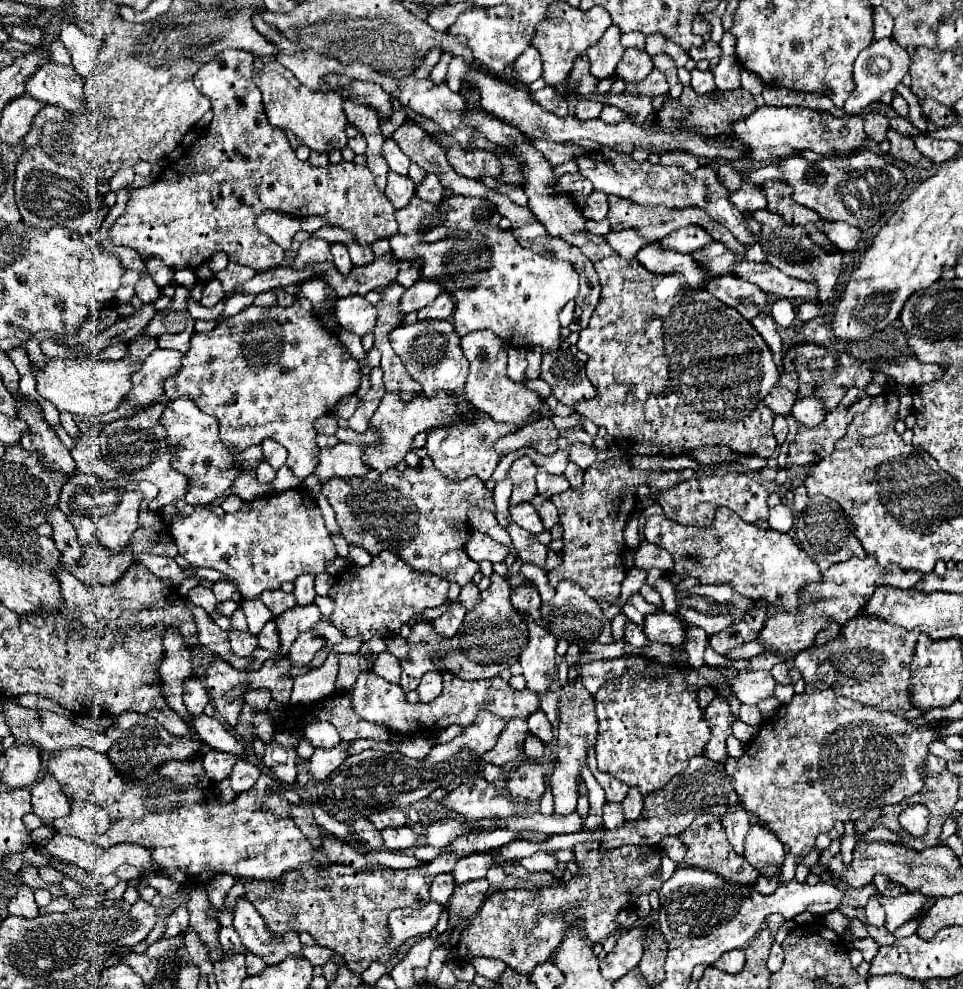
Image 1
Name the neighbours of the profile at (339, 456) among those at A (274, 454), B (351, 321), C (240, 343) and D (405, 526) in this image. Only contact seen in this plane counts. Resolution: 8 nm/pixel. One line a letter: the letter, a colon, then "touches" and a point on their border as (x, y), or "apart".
A: apart
B: apart
C: touches (317, 462)
D: touches (347, 477)

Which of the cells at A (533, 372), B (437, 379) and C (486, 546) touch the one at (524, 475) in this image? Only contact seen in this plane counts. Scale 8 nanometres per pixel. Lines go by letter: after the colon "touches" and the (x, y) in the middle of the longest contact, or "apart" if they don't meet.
A: apart
B: apart
C: apart

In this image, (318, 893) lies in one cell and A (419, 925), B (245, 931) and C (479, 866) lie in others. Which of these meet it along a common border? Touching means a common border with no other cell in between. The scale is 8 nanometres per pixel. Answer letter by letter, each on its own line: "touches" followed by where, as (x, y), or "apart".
A: touches (386, 922)
B: touches (264, 920)
C: touches (467, 854)

